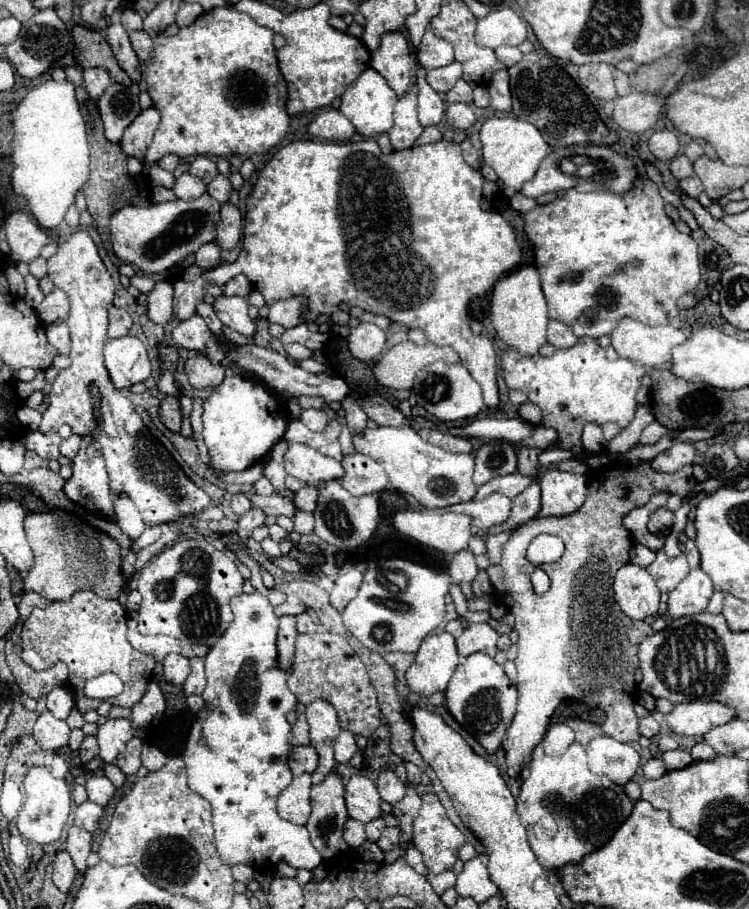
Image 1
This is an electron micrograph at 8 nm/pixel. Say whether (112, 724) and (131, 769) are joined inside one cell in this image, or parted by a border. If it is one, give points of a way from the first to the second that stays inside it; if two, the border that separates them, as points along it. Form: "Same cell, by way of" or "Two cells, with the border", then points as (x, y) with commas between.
Two cells, with the border (115, 763), (117, 757), (126, 749), (127, 743), (134, 736), (136, 736)

